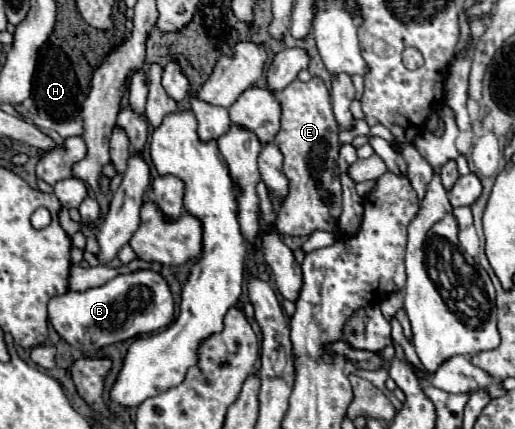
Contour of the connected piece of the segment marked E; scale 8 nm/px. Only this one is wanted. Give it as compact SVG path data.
M319 77L303 83L295 79L283 91L277 93L283 107L281 129L275 135L275 143L283 153L283 173L289 179L289 193L277 217L277 231L281 235L309 235L317 229L333 231L337 217L341 215L341 181L335 171L339 153L339 125L331 111L331 97L325 83Z

